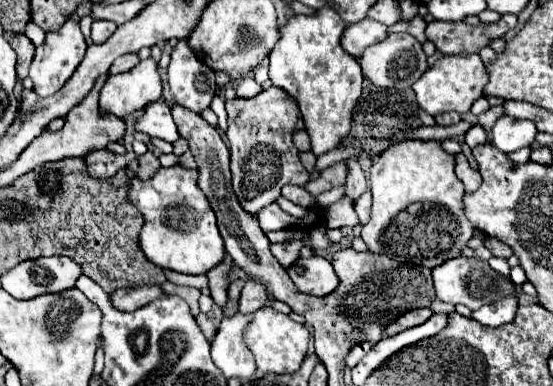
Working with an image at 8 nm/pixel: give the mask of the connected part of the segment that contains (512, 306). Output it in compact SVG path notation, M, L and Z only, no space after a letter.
M506 297L498 303L484 305L476 311L472 311L472 319L478 321L484 327L500 327L504 323L510 323L516 315L518 309L518 299L516 297Z

